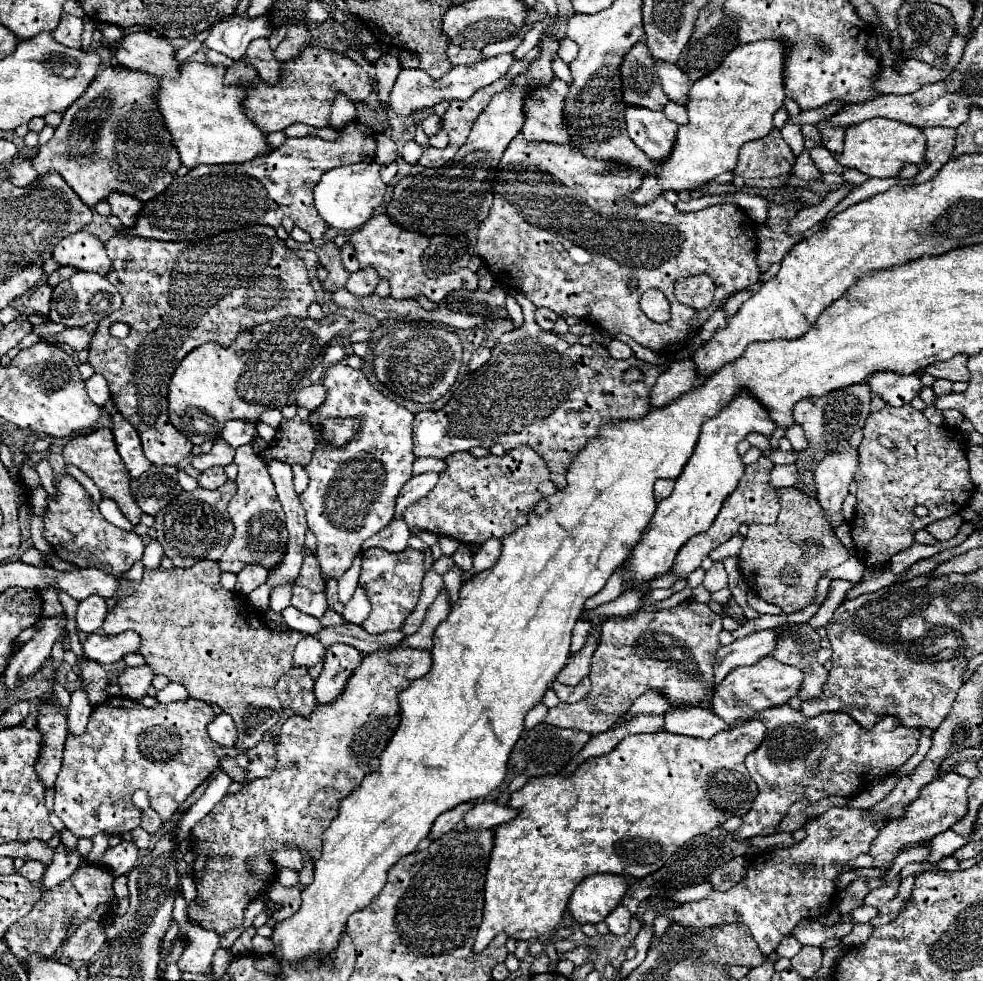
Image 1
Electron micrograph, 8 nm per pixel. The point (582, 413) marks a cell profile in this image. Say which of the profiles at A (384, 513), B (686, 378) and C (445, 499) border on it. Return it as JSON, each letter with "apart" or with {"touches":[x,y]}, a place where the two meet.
{"A":{"touches":[412,436]},"B":{"touches":[654,384]},"C":{"touches":[541,458]}}

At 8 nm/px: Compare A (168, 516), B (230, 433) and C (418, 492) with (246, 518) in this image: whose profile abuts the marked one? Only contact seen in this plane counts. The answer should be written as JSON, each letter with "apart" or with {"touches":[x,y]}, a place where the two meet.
{"A":{"touches":[232,525]},"B":{"touches":[242,445]},"C":"apart"}

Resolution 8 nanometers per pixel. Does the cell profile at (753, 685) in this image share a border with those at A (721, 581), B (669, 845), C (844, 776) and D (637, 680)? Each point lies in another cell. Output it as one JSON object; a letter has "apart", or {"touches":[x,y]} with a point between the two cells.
{"A":"apart","B":{"touches":[741,722]},"C":{"touches":[770,708]},"D":{"touches":[712,696]}}

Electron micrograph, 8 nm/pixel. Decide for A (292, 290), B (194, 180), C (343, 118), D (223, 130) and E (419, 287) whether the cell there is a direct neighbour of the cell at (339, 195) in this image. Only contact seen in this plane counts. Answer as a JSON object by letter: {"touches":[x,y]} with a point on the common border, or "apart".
{"A":"apart","B":{"touches":[320,179]},"C":"apart","D":"apart","E":{"touches":[365,223]}}

